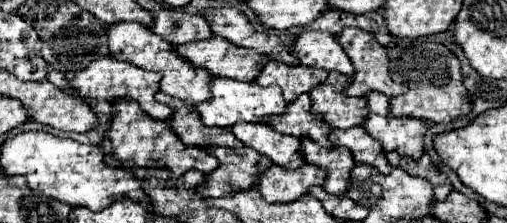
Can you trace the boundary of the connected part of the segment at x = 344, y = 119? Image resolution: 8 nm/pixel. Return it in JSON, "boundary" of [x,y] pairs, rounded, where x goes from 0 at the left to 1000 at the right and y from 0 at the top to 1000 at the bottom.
{"boundary":[[[651,318],[635,372],[635,534],[651,570],[698,570],[722,525],[722,435],[686,435],[675,417],[690,363],[694,354],[686,336]]]}

